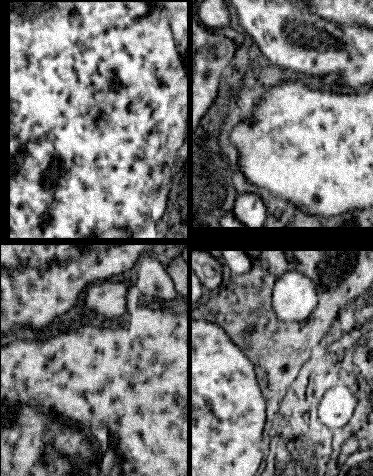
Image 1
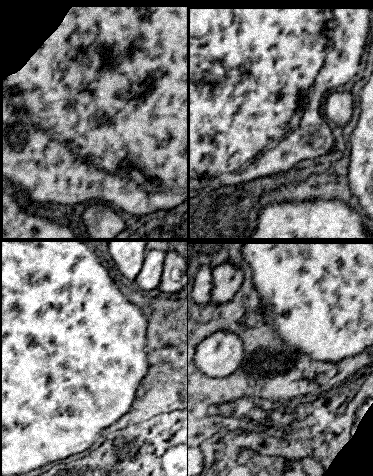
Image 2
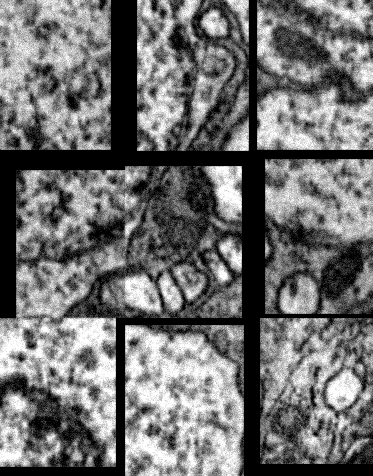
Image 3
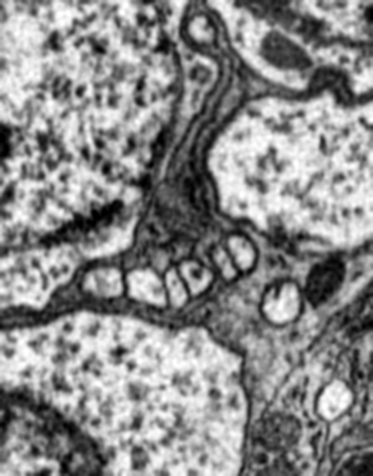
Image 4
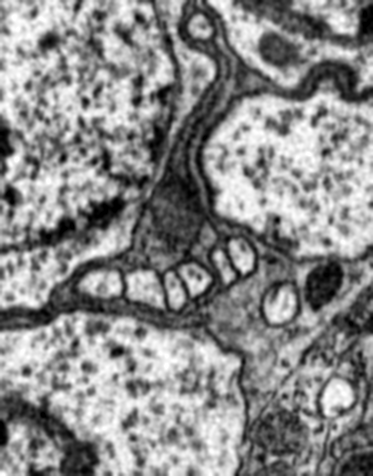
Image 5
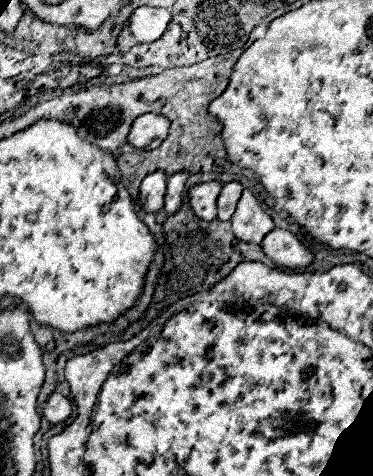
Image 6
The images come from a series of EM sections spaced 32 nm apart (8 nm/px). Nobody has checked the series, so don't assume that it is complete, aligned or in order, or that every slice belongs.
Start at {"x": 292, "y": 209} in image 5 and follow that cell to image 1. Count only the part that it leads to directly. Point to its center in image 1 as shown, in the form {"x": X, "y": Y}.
{"x": 330, "y": 153}

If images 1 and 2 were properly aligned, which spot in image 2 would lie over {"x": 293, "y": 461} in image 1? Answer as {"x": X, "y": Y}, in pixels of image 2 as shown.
{"x": 111, "y": 472}

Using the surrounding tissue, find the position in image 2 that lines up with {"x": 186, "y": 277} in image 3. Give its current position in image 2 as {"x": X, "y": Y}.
{"x": 172, "y": 269}

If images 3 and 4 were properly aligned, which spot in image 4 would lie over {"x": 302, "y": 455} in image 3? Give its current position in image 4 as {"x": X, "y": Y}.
{"x": 292, "y": 467}

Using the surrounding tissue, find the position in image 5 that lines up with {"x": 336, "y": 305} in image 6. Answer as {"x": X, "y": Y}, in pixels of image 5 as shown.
{"x": 25, "y": 267}

